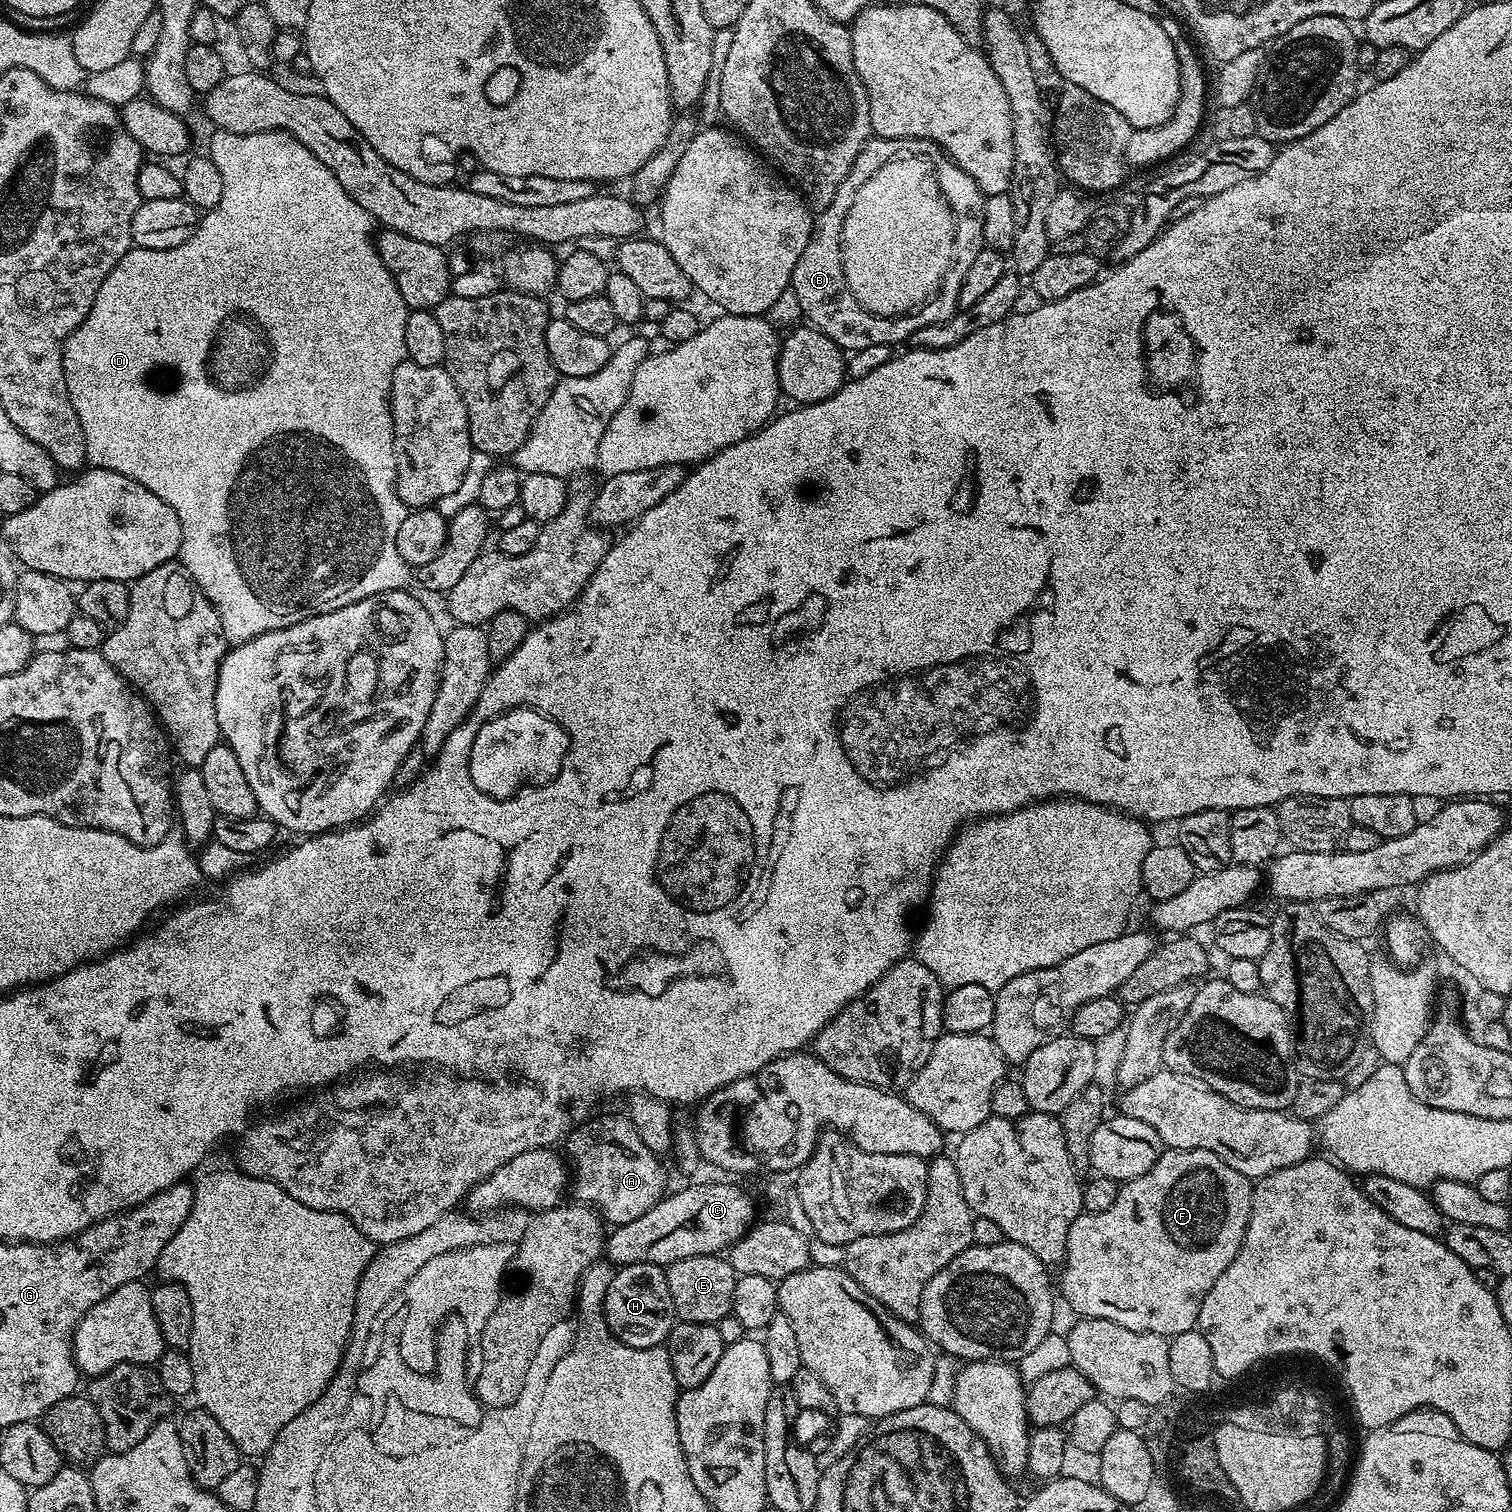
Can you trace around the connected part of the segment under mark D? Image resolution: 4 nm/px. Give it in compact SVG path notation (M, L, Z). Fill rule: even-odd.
M216 130L216 131L213 131L213 133L214 133L214 134L213 134L213 136L212 136L212 141L210 141L210 142L209 142L209 144L208 144L208 148L209 148L209 149L208 149L208 148L207 148L207 151L208 151L208 152L209 152L209 153L210 153L210 155L211 155L211 158L212 158L212 161L213 161L213 162L214 162L214 166L218 166L218 170L219 170L219 171L220 171L220 173L222 173L222 202L218 202L218 206L214 206L214 207L213 207L213 208L209 208L209 209L207 209L207 211L205 211L205 212L204 212L204 213L203 213L203 215L201 215L201 216L200 216L200 217L199 217L199 224L198 224L198 225L197 225L197 226L196 226L196 230L195 230L195 232L194 232L194 233L193 233L193 235L192 235L192 236L191 236L191 237L190 237L190 239L189 239L189 240L188 240L188 241L186 241L186 242L182 242L182 244L181 244L181 245L180 245L180 246L174 246L174 248L173 248L173 249L144 249L144 248L140 248L140 247L135 247L135 246L133 246L133 247L131 247L131 248L129 248L129 250L128 250L128 253L127 253L127 254L126 254L126 255L124 255L124 256L123 256L123 257L122 257L122 259L120 259L120 261L119 261L119 262L118 262L118 266L117 266L117 267L116 267L116 268L115 268L115 269L114 269L114 271L113 271L113 272L112 272L112 273L110 273L110 275L108 275L108 277L107 277L107 278L106 278L106 282L102 282L102 286L101 286L101 287L100 287L100 289L99 289L99 290L98 290L98 294L97 294L97 295L96 295L96 297L95 297L95 298L94 298L94 306L90 306L90 314L86 314L86 318L85 318L85 319L84 319L84 321L82 321L82 323L81 323L81 324L80 324L80 325L78 325L78 326L77 326L77 328L75 328L75 329L74 329L74 331L73 331L73 332L71 332L71 334L69 334L69 336L68 336L68 339L67 339L67 340L65 340L65 341L63 341L63 345L64 345L64 373L65 373L65 374L66 374L66 390L67 390L67 391L68 391L68 393L69 393L69 394L70 394L70 402L71 402L71 403L72 403L72 405L73 405L73 406L74 406L74 410L75 410L75 411L76 411L76 413L77 413L77 414L78 414L78 422L82 422L82 434L86 434L86 454L87 454L87 455L88 455L88 459L87 459L87 463L88 463L88 464L89 464L89 465L91 465L91 467L93 467L93 468L109 468L109 469L110 469L110 470L114 470L114 471L115 471L115 472L117 472L117 473L118 473L118 474L126 474L126 478L134 478L134 482L138 482L138 483L139 483L139 484L141 484L141 485L142 485L142 486L146 486L146 490L150 490L150 494L158 494L158 498L162 498L162 502L166 502L166 503L167 503L167 504L168 504L168 505L169 505L169 506L170 506L170 510L174 510L174 514L178 514L178 522L179 522L179 523L180 523L180 525L181 525L181 526L182 526L182 546L181 546L181 547L180 547L180 555L179 555L179 557L178 557L178 560L179 560L179 563L181 563L181 564L183 564L183 565L184 565L184 568L185 568L185 569L186 569L186 570L187 570L187 571L188 571L188 573L189 573L189 574L190 574L190 578L191 578L191 579L192 579L192 581L194 581L194 582L195 582L195 584L196 584L196 585L197 585L197 586L199 586L199 588L200 588L200 589L201 589L201 590L202 590L202 594L206 594L206 598L207 598L207 599L208 599L208 601L210 601L210 603L211 603L211 604L213 604L213 605L214 605L214 606L215 606L215 608L216 608L216 609L217 609L217 610L218 610L218 618L219 618L219 619L220 619L220 621L221 621L221 622L222 622L222 630L223 630L223 631L224 631L224 636L225 636L225 637L226 637L226 639L227 639L227 640L228 640L228 643L229 643L229 645L232 645L232 646L235 646L235 645L238 645L238 644L245 644L245 643L246 643L246 641L248 641L248 640L253 640L253 639L254 639L254 638L258 638L258 637L259 637L259 636L261 636L261 635L262 635L262 634L266 634L266 633L267 633L267 632L269 632L269 631L270 631L270 630L282 630L282 629L283 629L283 628L285 628L285 627L286 627L286 626L294 626L294 625L295 625L295 624L297 624L297 623L298 623L298 622L302 622L302 621L303 621L303 620L305 620L305 619L306 619L306 618L310 618L310 617L311 617L311 616L317 616L317 615L318 615L318 614L330 614L330 610L342 610L342 606L350 606L350 602L362 602L362 598L370 598L370 597L371 597L371 596L373 596L373 595L374 595L374 594L378 594L378 593L379 593L379 592L398 592L398 591L401 591L401 590L404 590L404 589L407 589L407 588L408 588L408 587L409 587L409 585L408 585L408 576L409 576L409 580L410 580L410 565L409 565L409 563L408 563L408 561L407 561L407 560L405 560L405 558L404 558L404 553L402 553L402 552L400 552L400 551L399 551L399 550L398 550L398 546L397 546L397 545L396 545L396 539L397 539L397 538L398 538L398 526L402 526L402 518L403 518L403 517L404 517L404 516L405 516L405 515L406 515L406 509L405 509L405 506L404 506L404 503L402 503L402 502L401 502L401 500L400 500L400 499L399 499L399 498L398 498L398 494L397 494L397 493L396 493L396 447L395 447L395 446L394 446L394 434L393 434L393 433L392 433L392 401L391 401L391 398L392 398L392 372L393 372L393 371L394 371L394 369L395 369L395 368L397 368L397 366L399 366L399 365L400 365L400 364L402 364L402 363L405 363L405 360L406 360L406 318L407 318L407 317L408 317L408 314L409 314L409 311L410 311L410 309L409 309L409 306L408 306L408 303L407 303L407 302L405 302L405 301L404 301L404 299L403 299L403 298L402 298L402 294L398 294L398 286L397 286L397 285L396 285L396 283L395 283L395 282L394 282L394 278L393 278L393 277L392 277L392 275L391 275L391 274L390 274L390 270L386 270L386 266L385 266L385 265L384 265L384 263L383 263L383 262L382 262L382 258L381 258L381 257L380 257L380 255L379 255L379 254L378 254L378 250L377 250L377 249L376 249L376 242L375 242L375 239L374 239L374 231L373 231L373 232L372 232L372 228L373 228L373 229L374 229L374 221L373 221L373 218L372 218L372 216L371 216L371 214L369 214L369 213L368 213L368 212L367 212L367 211L366 211L366 210L362 210L362 206L358 206L358 202L354 202L354 198L350 198L350 194L346 194L346 190L342 190L342 182L338 182L338 178L334 178L334 174L330 174L330 170L326 170L326 166L322 166L322 162L318 162L318 158L314 158L314 154L310 154L310 150L306 150L306 146L302 146L302 142L298 142L298 138L294 138L294 137L293 137L293 136L292 136L292 133L291 133L291 132L285 132L285 131L283 131L283 132L259 132L259 133L258 133L258 134L230 134L230 133L229 133L229 132L222 132L222 131L219 131L219 130ZM241 314L247 314L247 315L248 315L248 316L249 316L249 317L251 317L251 319L252 319L252 320L253 320L253 321L255 321L255 323L256 323L256 324L257 324L257 325L258 325L258 327L259 327L259 329L260 329L260 331L261 331L261 333L263 333L263 335L264 335L264 336L265 336L265 337L266 337L266 344L267 344L267 347L268 347L268 348L269 348L269 349L270 349L270 359L269 359L269 360L268 360L268 361L267 361L267 364L266 364L266 367L265 367L265 369L264 369L264 371L263 371L263 373L262 373L262 375L261 375L261 376L260 376L260 377L259 377L259 379L257 379L257 380L256 380L256 381L255 381L255 383L253 383L253 384L252 384L252 385L251 385L251 386L245 386L245 387L242 387L242 388L233 388L233 389L231 389L231 390L229 390L229 389L227 389L227 388L225 388L225 387L223 387L223 386L221 386L221 385L219 385L219 384L217 384L217 383L216 383L216 381L215 381L215 379L213 379L213 377L212 377L212 376L211 376L211 375L210 375L210 357L211 357L211 354L212 354L212 350L213 350L213 347L214 347L214 345L215 345L215 342L216 342L216 337L217 337L217 336L219 336L219 335L220 335L220 333L221 333L221 331L222 331L222 329L223 329L223 327L224 327L224 325L225 325L225 323L226 323L226 318L236 318L236 317L239 317L239 316L240 316L240 315L241 315Z

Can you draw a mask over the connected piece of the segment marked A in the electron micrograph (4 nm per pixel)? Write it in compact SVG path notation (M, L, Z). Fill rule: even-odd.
M627 1115L600 1116L577 1128L575 1125L563 1141L562 1148L570 1165L570 1188L576 1191L575 1199L596 1209L609 1225L642 1218L646 1210L666 1195L661 1157L642 1142Z

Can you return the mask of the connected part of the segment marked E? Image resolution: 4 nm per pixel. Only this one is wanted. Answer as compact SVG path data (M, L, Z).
M723 1255L691 1256L665 1267L675 1315L683 1322L714 1324L732 1315L734 1286L738 1279L732 1263Z

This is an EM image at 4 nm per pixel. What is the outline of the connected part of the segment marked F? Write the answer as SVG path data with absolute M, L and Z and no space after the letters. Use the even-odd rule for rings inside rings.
M1168 1148L1161 1151L1158 1162L1154 1162L1154 1166L1150 1166L1150 1170L1146 1170L1146 1174L1119 1185L1116 1201L1114 1206L1110 1206L1110 1210L1084 1212L1070 1226L1069 1237L1066 1238L1065 1256L1062 1267L1059 1269L1059 1271L1061 1270L1060 1284L1058 1280L1059 1295L1061 1292L1065 1302L1074 1311L1080 1312L1076 1314L1081 1317L1090 1320L1118 1322L1118 1326L1126 1326L1126 1330L1153 1332L1165 1338L1173 1338L1184 1331L1195 1329L1200 1322L1200 1307L1206 1294L1214 1286L1214 1282L1218 1282L1222 1270L1226 1270L1226 1266L1230 1266L1230 1262L1234 1262L1234 1258L1242 1246L1252 1209L1253 1187L1253 1181L1249 1177L1238 1174L1238 1170L1226 1166L1226 1162L1222 1162L1222 1158L1218 1158L1218 1154L1214 1154L1210 1150Z

